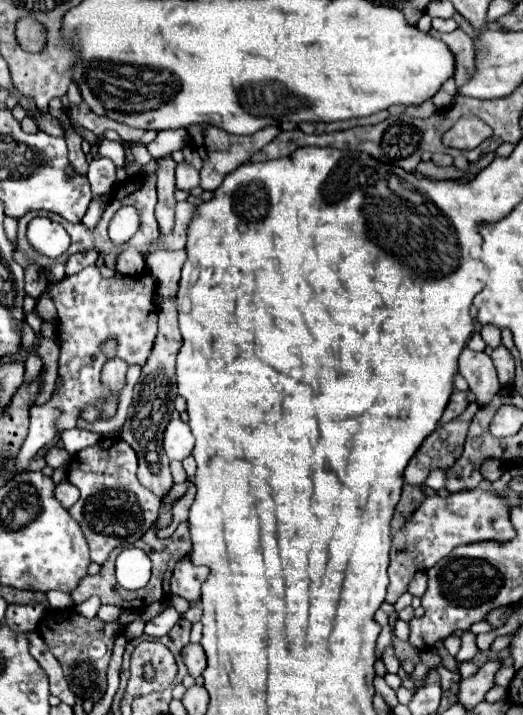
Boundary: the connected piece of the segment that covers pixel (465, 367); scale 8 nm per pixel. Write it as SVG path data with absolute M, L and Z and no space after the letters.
M464 348L458 362L460 362L458 372L466 378L470 390L474 392L476 404L484 408L500 390L492 358L486 352L474 352L470 348Z

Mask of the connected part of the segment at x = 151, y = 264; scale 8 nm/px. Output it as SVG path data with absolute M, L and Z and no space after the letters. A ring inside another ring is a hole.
M186 248L182 250L156 250L146 256L146 270L156 274L158 278L158 294L162 298L170 298L178 292L178 278L182 264L186 262Z

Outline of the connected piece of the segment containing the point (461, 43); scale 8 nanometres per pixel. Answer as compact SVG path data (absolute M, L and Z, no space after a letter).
M456 28L454 32L448 32L448 34L430 30L430 34L438 40L442 40L450 48L450 52L454 54L454 60L456 60L456 72L454 72L456 86L464 84L464 80L468 80L468 76L472 76L472 64L474 64L472 38L466 36L460 28Z

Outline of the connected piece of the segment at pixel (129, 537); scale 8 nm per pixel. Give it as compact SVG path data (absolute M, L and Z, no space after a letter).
M106 438L106 448L94 444L70 460L68 480L80 490L80 500L68 512L82 526L96 564L104 564L114 548L140 540L158 518L162 502L138 482L136 466L136 452L122 438Z

